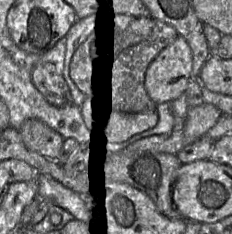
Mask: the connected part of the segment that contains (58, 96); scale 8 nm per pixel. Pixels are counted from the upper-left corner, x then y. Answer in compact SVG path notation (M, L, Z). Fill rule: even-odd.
M52 63L37 64L31 72L31 79L49 104L62 107L73 103L63 74L58 74Z

